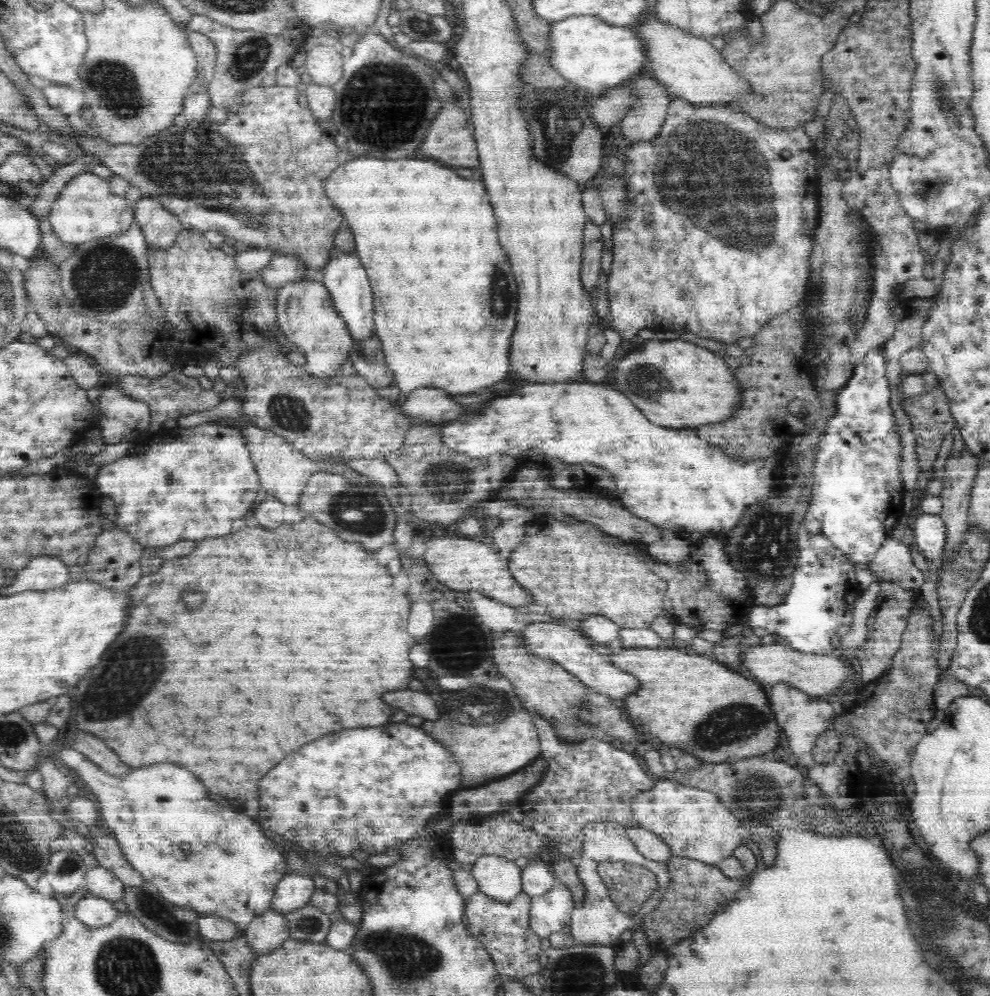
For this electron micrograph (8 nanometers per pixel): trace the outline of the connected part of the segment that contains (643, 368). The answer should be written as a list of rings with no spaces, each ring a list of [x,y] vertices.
[[[685,340],[645,341],[644,348],[617,360],[608,369],[613,386],[625,394],[656,426],[694,428],[728,421],[741,408],[741,385],[716,352]]]

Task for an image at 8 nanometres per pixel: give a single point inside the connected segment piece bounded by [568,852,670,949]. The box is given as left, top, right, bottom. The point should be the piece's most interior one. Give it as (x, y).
(597, 922)

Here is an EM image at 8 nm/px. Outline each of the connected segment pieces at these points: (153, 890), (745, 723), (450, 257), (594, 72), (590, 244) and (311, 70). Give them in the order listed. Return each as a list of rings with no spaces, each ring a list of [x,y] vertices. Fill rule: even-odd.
[[[145,880],[142,886],[125,886],[124,896],[122,898],[132,916],[136,916],[148,930],[154,930],[162,939],[169,940],[172,943],[190,943],[195,942],[201,937],[198,928],[198,914],[196,911],[172,904],[166,900],[160,891],[152,884]]]
[[[620,648],[609,655],[609,662],[612,662],[620,670],[629,671],[630,674],[633,674],[638,679],[638,682],[641,682],[640,689],[636,693],[629,694],[622,699],[623,705],[630,718],[633,718],[633,721],[637,722],[638,726],[641,726],[642,734],[646,734],[646,738],[649,741],[656,742],[656,745],[662,750],[667,751],[670,747],[678,747],[682,748],[684,752],[690,752],[690,754],[696,755],[702,762],[734,762],[735,759],[752,758],[754,754],[771,753],[772,748],[776,748],[776,742],[780,740],[781,727],[778,726],[777,718],[772,712],[769,699],[766,696],[765,686],[760,682],[756,683],[751,679],[747,679],[742,674],[732,672],[723,664],[708,660],[708,657],[704,658],[704,656],[696,656],[696,654],[684,654],[684,652],[678,652],[678,649]]]
[[[351,158],[327,178],[325,194],[328,195],[333,206],[341,211],[341,215],[350,226],[356,242],[356,252],[362,258],[362,266],[366,266],[370,286],[374,292],[373,317],[375,334],[381,340],[382,350],[386,364],[394,375],[395,383],[399,386],[401,394],[405,397],[418,388],[442,388],[450,390],[449,394],[467,394],[491,386],[494,382],[509,378],[509,346],[512,345],[513,332],[517,324],[517,282],[514,278],[506,252],[502,250],[496,234],[496,218],[488,200],[488,194],[482,184],[460,178],[444,164],[435,159],[422,160],[422,158]],[[438,376],[444,376],[444,382],[458,382],[458,384],[422,384],[422,382],[438,382]]]
[[[592,15],[558,20],[552,25],[549,62],[558,74],[583,90],[590,101],[607,89],[630,83],[644,71],[648,57],[646,44],[632,27],[610,26]]]
[[[587,218],[583,232],[581,267],[581,283],[586,291],[592,291],[594,286],[598,284],[603,250],[604,242],[602,241],[600,227]]]
[[[314,46],[306,54],[305,72],[313,83],[330,87],[342,78],[343,60],[334,47]]]

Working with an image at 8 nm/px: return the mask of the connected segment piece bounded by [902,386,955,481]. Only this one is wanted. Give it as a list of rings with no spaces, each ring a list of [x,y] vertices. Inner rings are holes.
[[[940,388],[932,390],[930,394],[924,393],[924,396],[908,397],[908,406],[906,401],[902,404],[902,408],[906,411],[911,422],[911,432],[914,433],[916,454],[919,459],[919,471],[922,475],[922,480],[935,479],[933,473],[933,464],[937,460],[938,449],[942,440],[946,438],[946,434],[950,433],[955,427],[955,420],[949,409],[948,397]]]

